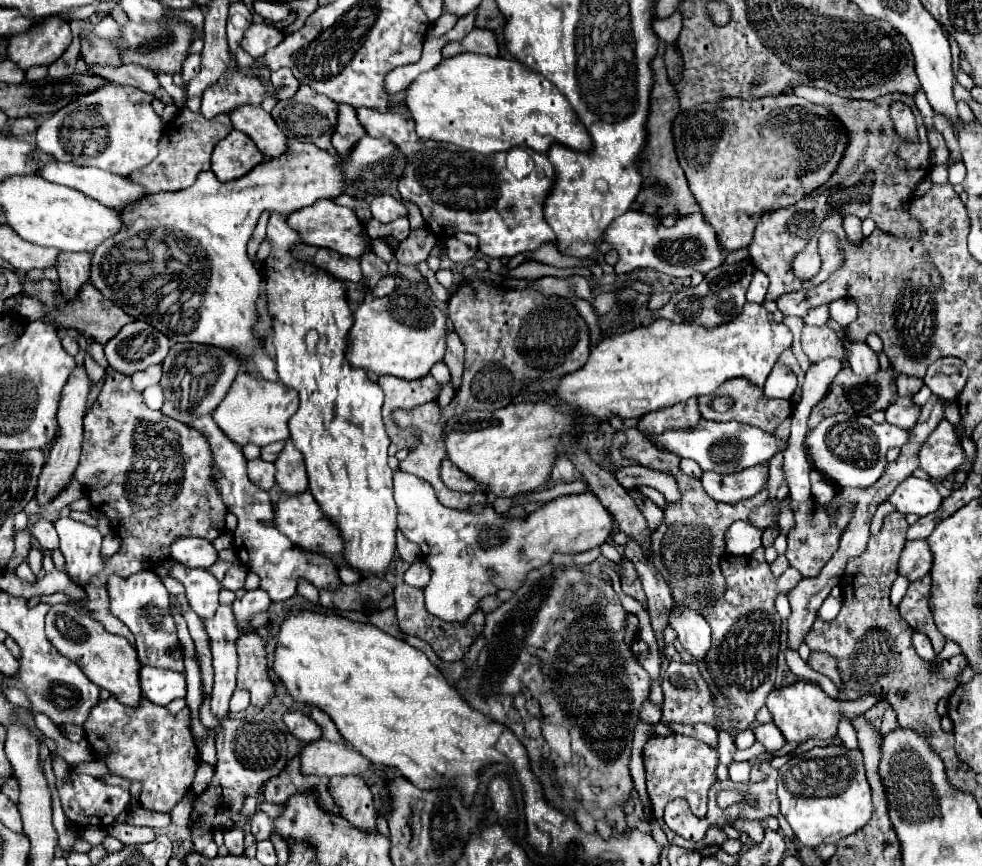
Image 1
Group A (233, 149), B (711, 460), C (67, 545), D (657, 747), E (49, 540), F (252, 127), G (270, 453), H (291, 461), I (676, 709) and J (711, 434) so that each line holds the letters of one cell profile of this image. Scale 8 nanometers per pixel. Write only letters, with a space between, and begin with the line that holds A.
A
B J
C
D
E
F
G
H
I

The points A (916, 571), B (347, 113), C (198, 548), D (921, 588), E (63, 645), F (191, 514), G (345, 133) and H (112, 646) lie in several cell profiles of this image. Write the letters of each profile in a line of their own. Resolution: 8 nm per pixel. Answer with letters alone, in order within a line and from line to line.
A
B G
C
D
E H
F

